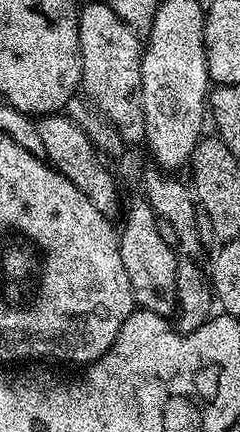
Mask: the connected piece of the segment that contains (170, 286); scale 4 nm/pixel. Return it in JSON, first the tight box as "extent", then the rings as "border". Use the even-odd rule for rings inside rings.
{"extent":[119,196,179,316],"border":[[[137,196],[137,199],[126,208],[125,214],[125,223],[119,226],[119,241],[123,268],[127,268],[127,280],[131,280],[134,303],[142,310],[150,310],[162,316],[176,315],[178,311],[176,290],[176,272],[179,269],[178,251],[170,242],[163,240],[163,236],[159,236],[157,214],[144,197]]]}

